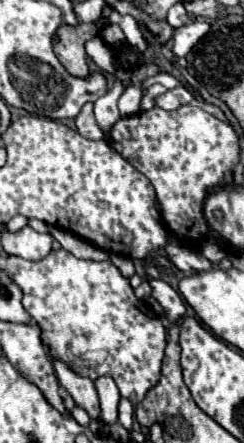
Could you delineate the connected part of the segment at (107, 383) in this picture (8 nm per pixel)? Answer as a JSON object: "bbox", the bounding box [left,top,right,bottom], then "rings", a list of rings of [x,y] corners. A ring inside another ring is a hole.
{"bbox":[95,376,119,424],"rings":[[[99,376],[95,380],[99,400],[101,400],[101,422],[115,424],[117,422],[117,404],[119,404],[119,388],[111,376]]]}

